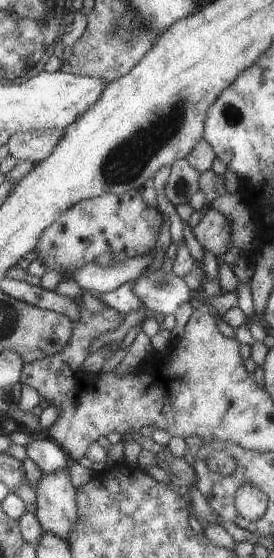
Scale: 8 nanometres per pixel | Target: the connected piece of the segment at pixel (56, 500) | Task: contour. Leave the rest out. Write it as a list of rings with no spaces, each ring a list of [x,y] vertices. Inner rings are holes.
[[[68,470],[42,474],[36,491],[36,516],[45,532],[68,541],[77,519],[77,492]]]

